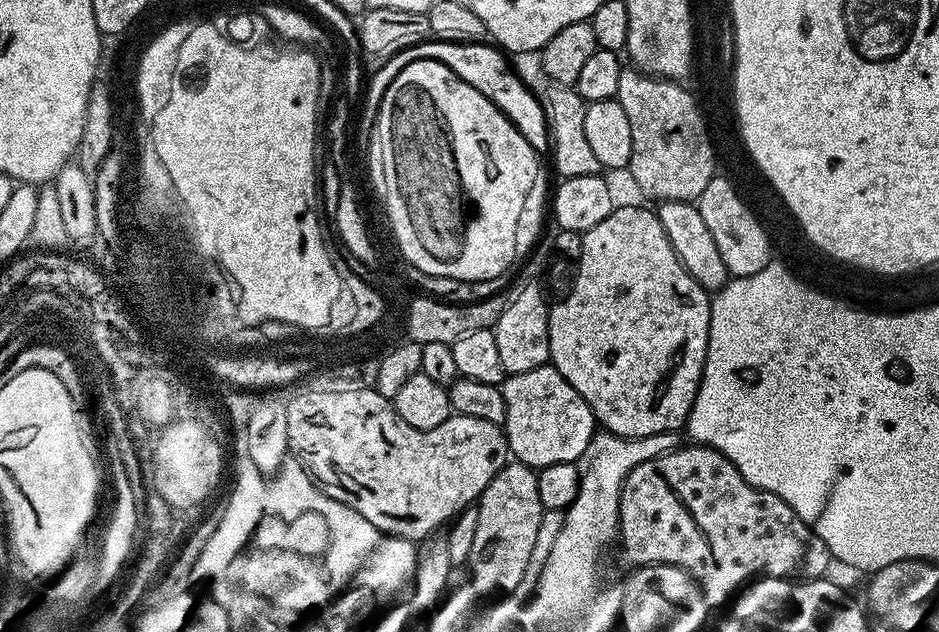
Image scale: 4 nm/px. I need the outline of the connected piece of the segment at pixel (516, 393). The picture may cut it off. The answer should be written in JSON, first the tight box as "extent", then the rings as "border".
{"extent":[502,363,598,470],"border":[[[551,363],[508,376],[502,389],[505,398],[504,437],[508,440],[509,453],[517,461],[535,470],[558,462],[576,464],[579,461],[598,431],[596,415],[582,394],[578,394],[578,390],[574,390]]]}

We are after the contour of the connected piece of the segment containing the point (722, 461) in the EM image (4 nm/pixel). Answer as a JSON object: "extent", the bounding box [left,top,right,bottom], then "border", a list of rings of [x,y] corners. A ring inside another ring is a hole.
{"extent":[618,442,834,606],"border":[[[695,442],[689,443],[689,445],[689,448],[677,446],[671,452],[664,452],[661,456],[655,456],[646,462],[642,462],[642,466],[634,466],[630,470],[630,474],[624,479],[624,485],[620,491],[618,548],[624,551],[624,560],[626,563],[632,564],[631,566],[643,566],[645,564],[669,564],[670,566],[678,566],[682,570],[686,570],[686,574],[690,574],[694,578],[696,584],[704,592],[705,598],[708,599],[709,605],[712,606],[724,603],[727,605],[741,589],[751,584],[757,578],[779,576],[781,578],[815,580],[823,577],[827,573],[824,571],[827,570],[828,563],[833,563],[834,557],[829,552],[826,542],[822,542],[822,538],[818,538],[818,534],[814,534],[812,527],[806,522],[802,522],[802,518],[798,518],[798,514],[785,500],[778,498],[773,492],[756,488],[750,482],[746,482],[744,475],[734,466],[734,462],[727,460],[718,450]]]}

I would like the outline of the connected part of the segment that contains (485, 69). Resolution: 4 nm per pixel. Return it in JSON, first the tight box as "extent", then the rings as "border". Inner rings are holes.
{"extent":[427,42,550,154],"border":[[[432,42],[427,45],[427,55],[431,59],[439,60],[446,65],[458,78],[462,78],[470,86],[474,86],[490,102],[494,102],[497,108],[508,117],[530,142],[530,146],[538,154],[544,154],[549,151],[550,141],[548,138],[548,120],[544,116],[543,103],[508,69],[505,53],[499,47],[493,46],[488,42],[479,44],[453,44],[451,42]],[[436,43],[436,44],[432,44]],[[489,44],[489,45],[488,45]],[[492,47],[492,48],[491,48]]]}

